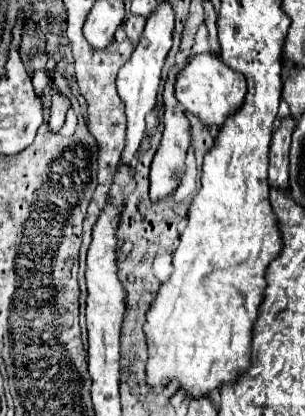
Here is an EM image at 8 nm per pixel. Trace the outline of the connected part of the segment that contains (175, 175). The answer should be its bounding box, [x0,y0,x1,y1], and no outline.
[150,61,190,201]

